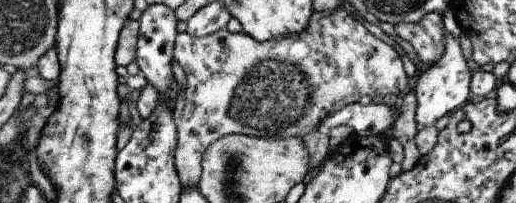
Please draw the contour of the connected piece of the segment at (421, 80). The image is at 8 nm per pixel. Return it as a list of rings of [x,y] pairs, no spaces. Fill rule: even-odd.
[[[445,31],[445,50],[443,56],[434,64],[419,67],[418,73],[412,80],[411,88],[416,98],[415,123],[430,127],[446,114],[451,114],[465,106],[471,100],[471,72],[466,67],[461,54],[459,42]]]

